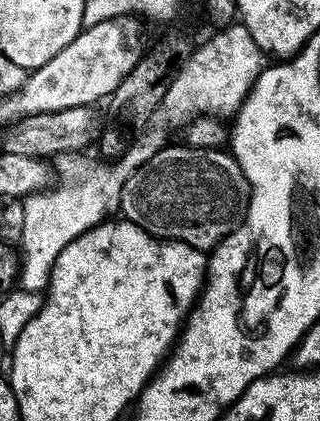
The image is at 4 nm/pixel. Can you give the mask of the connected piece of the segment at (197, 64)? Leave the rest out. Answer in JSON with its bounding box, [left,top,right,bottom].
[19,22,265,293]

